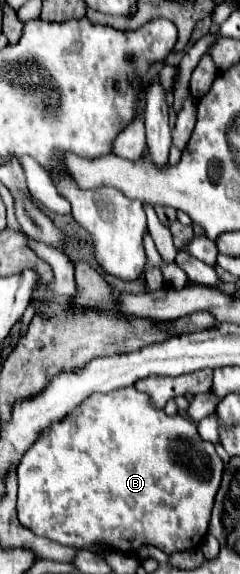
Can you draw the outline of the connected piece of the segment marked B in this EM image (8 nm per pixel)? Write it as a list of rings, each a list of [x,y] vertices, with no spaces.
[[[134,386],[132,388],[120,388],[112,394],[92,394],[92,398],[86,398],[72,414],[68,414],[66,418],[62,418],[58,422],[52,422],[48,432],[40,434],[36,438],[36,442],[22,456],[20,466],[18,466],[18,484],[20,484],[20,488],[18,488],[18,520],[28,530],[32,530],[34,534],[44,536],[44,538],[54,540],[54,542],[64,544],[64,546],[86,548],[90,544],[102,544],[104,542],[104,546],[128,552],[128,550],[138,550],[142,544],[148,544],[148,546],[160,548],[164,554],[184,552],[184,550],[200,546],[202,538],[208,534],[210,512],[214,506],[216,490],[218,490],[220,480],[222,480],[222,470],[224,470],[224,464],[218,458],[214,444],[200,440],[192,420],[186,420],[180,414],[166,416],[164,410],[156,410],[156,408],[148,406],[148,396],[140,394]]]

